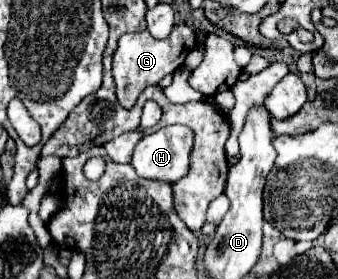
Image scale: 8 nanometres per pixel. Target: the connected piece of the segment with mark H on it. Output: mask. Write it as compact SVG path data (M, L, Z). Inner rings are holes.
M166 126L158 132L144 136L136 146L132 166L142 178L150 180L164 180L164 182L178 182L182 176L188 174L190 168L190 154L194 148L194 132L186 126Z

